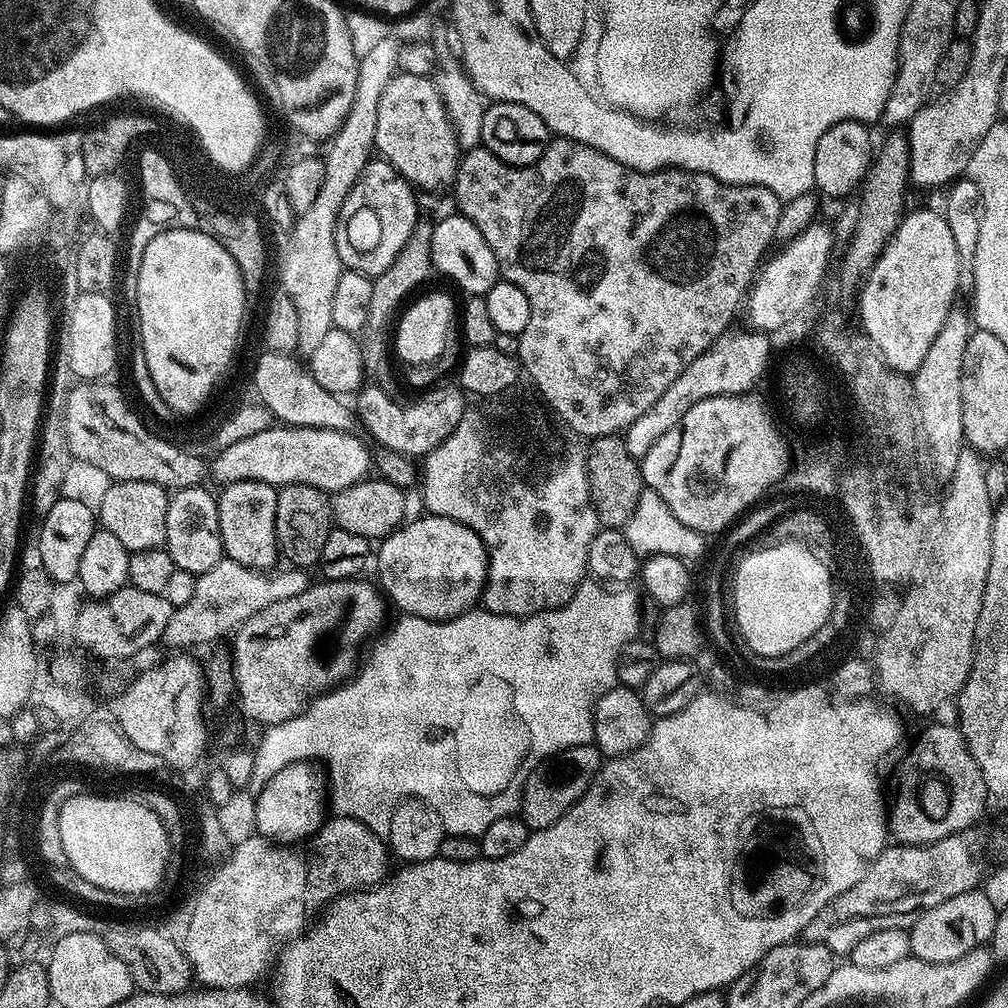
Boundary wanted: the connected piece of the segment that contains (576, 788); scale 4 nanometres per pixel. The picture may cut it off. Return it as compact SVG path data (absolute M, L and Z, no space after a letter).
M595 743L570 746L557 756L550 756L539 764L524 783L524 795L520 797L519 815L529 829L545 828L579 802L586 790L596 781L602 767L602 753Z

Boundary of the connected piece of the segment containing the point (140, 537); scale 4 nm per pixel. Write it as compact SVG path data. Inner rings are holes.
M117 480L103 495L103 503L98 511L98 520L103 531L114 534L122 542L125 553L159 548L166 538L166 510L169 489L149 480Z

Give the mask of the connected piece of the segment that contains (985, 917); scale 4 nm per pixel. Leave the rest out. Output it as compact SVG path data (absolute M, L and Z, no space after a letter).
M984 891L958 894L958 898L950 898L950 902L934 906L934 910L926 910L926 914L912 924L908 934L910 953L922 962L954 962L954 958L962 958L962 954L970 954L972 948L991 941L996 913L996 908L990 904Z

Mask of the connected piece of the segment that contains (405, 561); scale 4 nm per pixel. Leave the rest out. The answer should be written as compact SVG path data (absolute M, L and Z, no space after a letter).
M424 514L421 520L409 519L407 523L379 541L374 552L374 568L380 575L379 587L389 601L400 607L401 613L426 618L427 620L453 620L469 611L472 604L481 599L484 582L488 579L488 549L485 548L480 536L456 520L445 516Z

